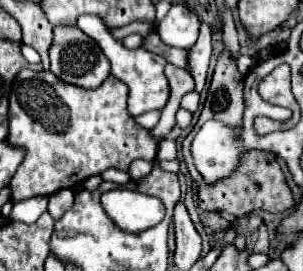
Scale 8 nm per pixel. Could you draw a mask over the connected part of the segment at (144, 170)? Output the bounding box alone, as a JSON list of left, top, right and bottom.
[129,160,153,180]

